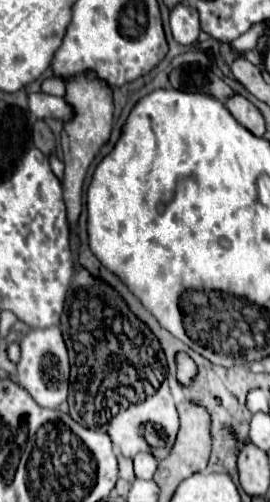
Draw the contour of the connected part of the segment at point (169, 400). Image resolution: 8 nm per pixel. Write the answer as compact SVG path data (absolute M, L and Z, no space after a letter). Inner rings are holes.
M125 383L125 385L121 385L121 389L117 387L117 395L119 395L119 399L123 399L121 411L117 415L113 415L101 429L111 435L115 447L125 457L135 457L139 451L149 451L149 453L153 451L151 445L147 443L147 439L141 433L141 425L143 423L169 423L169 447L173 445L175 435L177 435L177 429L179 429L179 417L177 417L177 409L175 409L173 397L171 397L171 393L169 393L169 389L167 389L165 383L153 395L147 395L147 397L139 397L135 393L135 387L131 387L131 385ZM129 397L133 397L133 399L129 399Z

